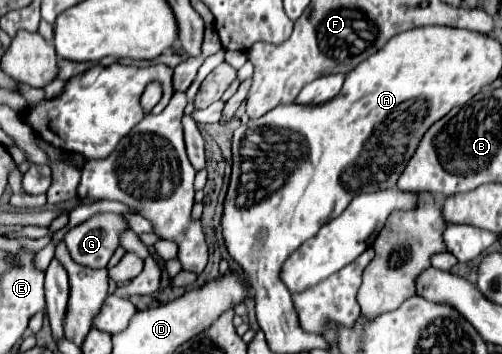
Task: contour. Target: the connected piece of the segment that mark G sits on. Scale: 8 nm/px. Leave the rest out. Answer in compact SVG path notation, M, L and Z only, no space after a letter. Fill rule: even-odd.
M95 215L65 233L63 243L75 263L91 269L103 269L119 247L119 233L125 229L127 225L121 215Z

